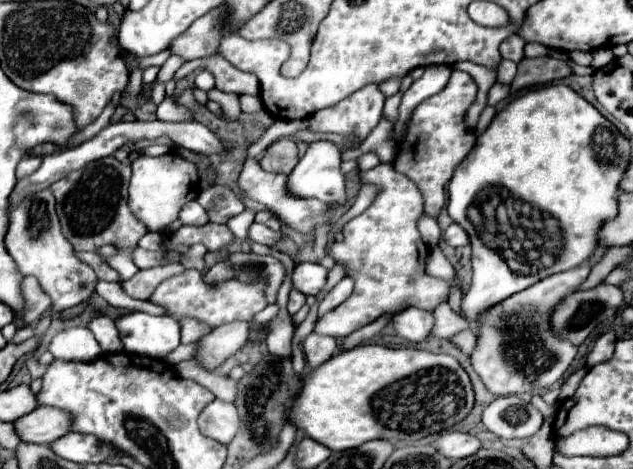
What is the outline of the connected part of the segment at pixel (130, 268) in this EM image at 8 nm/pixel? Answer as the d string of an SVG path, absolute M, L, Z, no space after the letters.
M119 249L119 253L117 253L115 257L109 257L107 263L109 263L111 267L117 267L119 275L121 275L121 281L131 279L131 277L139 271L139 269L133 265L133 261L131 261L131 253L129 253L129 251L123 251L123 249Z

